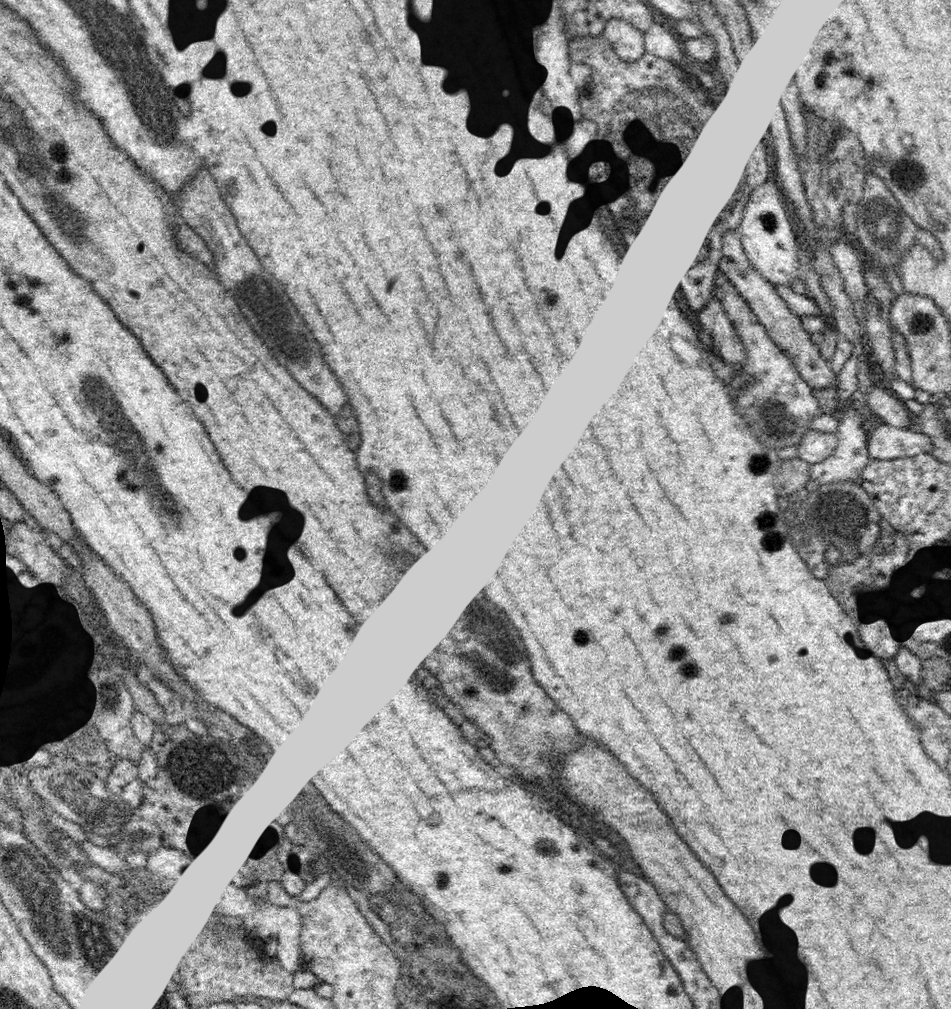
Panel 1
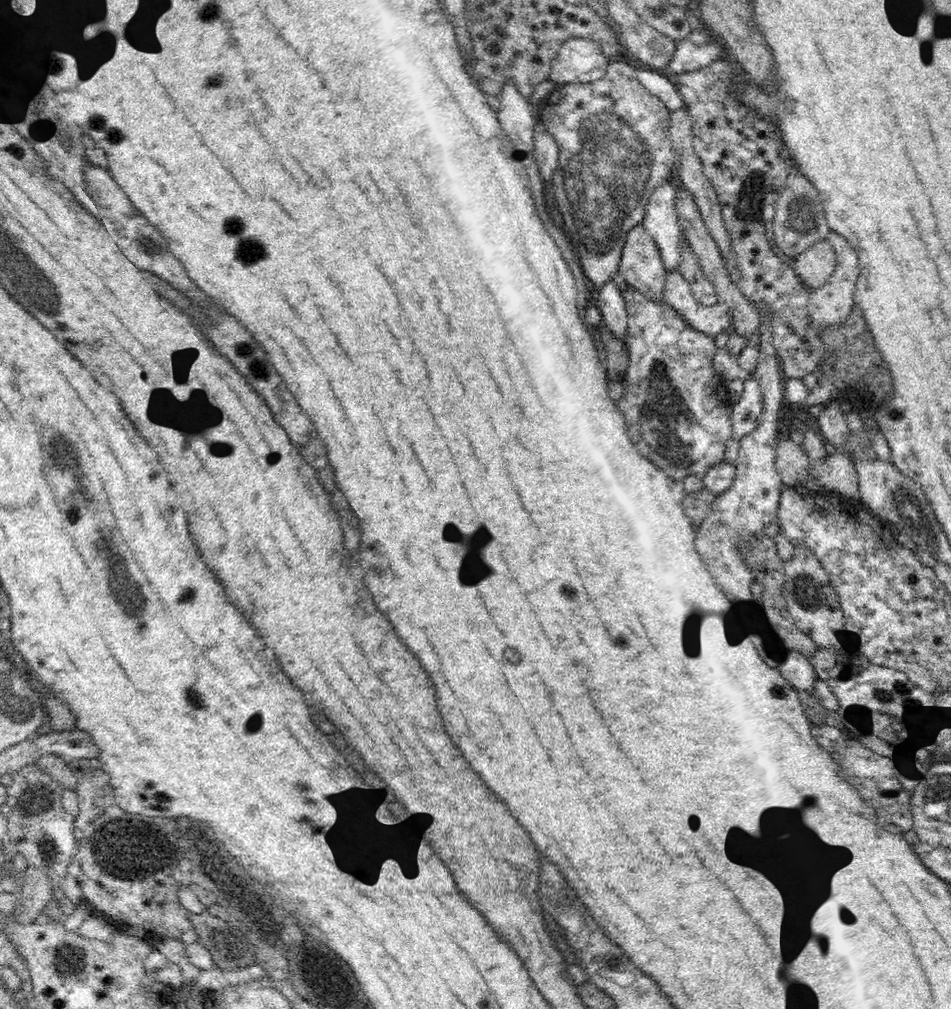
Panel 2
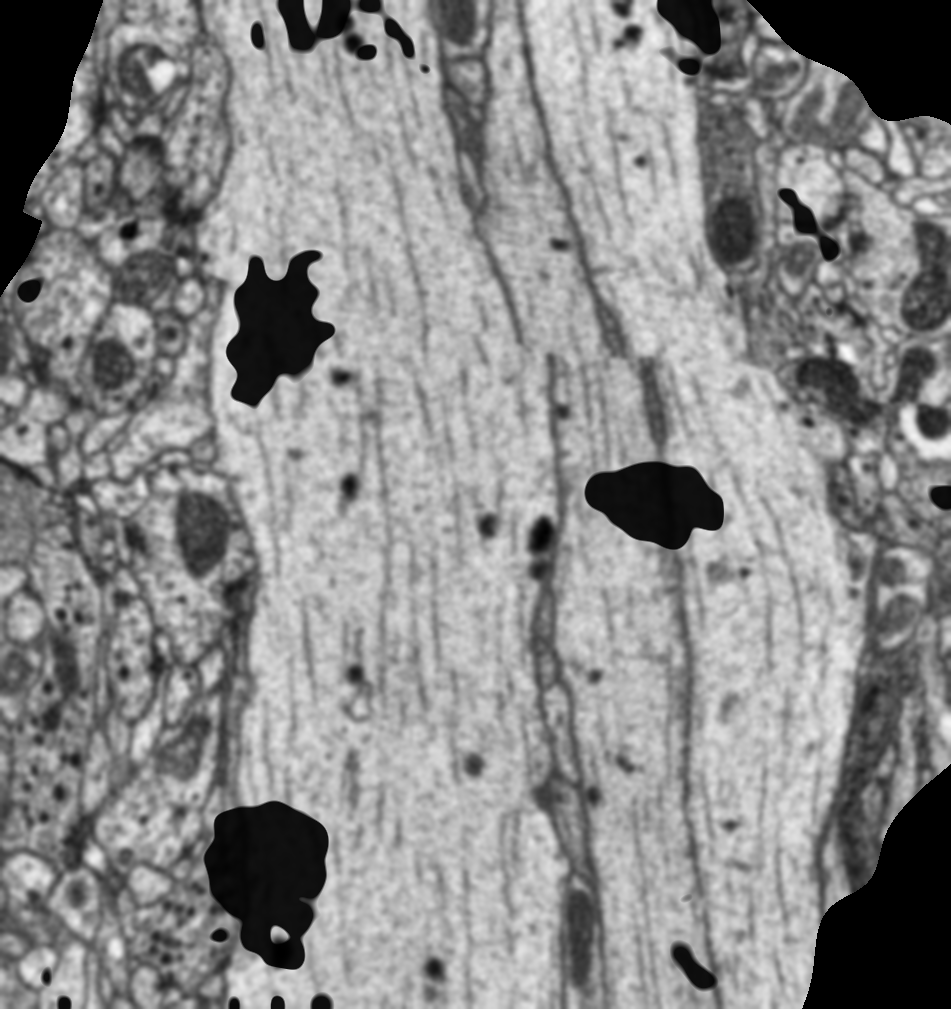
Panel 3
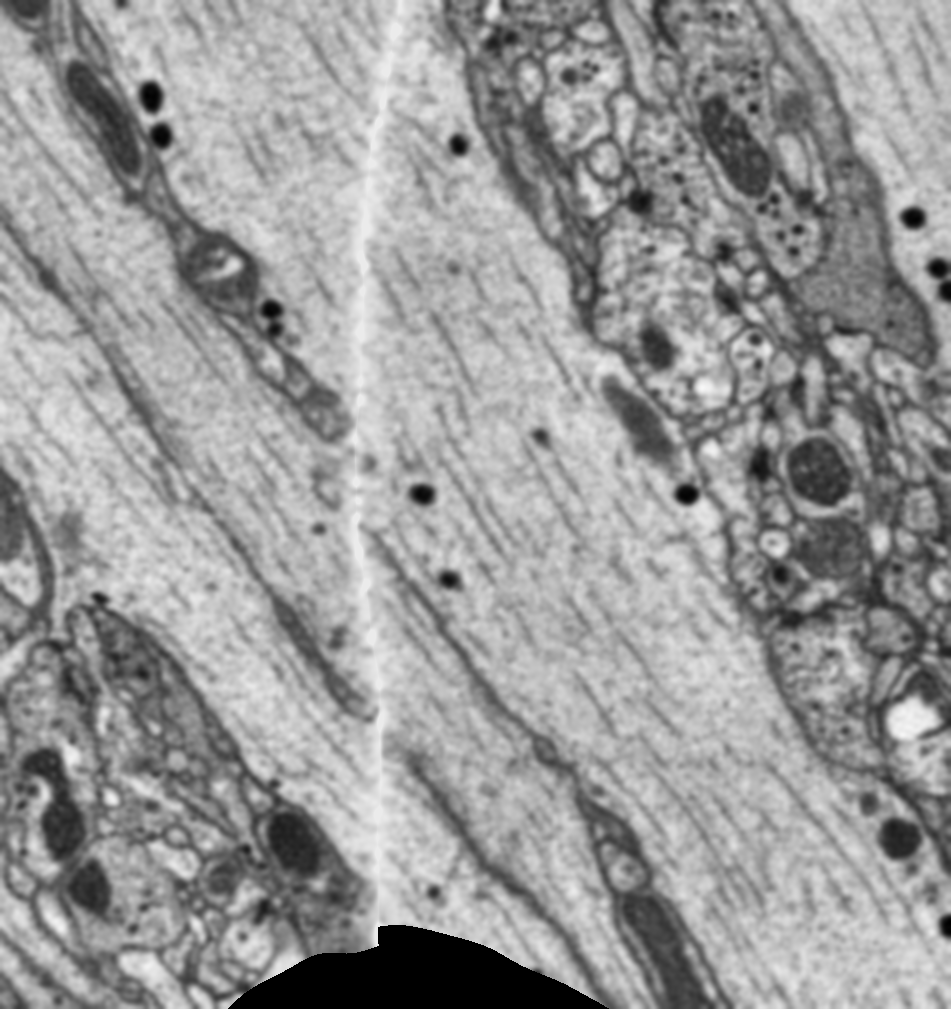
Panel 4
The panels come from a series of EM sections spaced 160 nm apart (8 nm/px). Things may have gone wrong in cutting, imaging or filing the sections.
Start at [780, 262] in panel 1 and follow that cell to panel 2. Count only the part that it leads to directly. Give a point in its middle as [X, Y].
[662, 223]

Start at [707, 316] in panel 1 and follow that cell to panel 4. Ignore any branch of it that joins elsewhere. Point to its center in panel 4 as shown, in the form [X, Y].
[596, 199]

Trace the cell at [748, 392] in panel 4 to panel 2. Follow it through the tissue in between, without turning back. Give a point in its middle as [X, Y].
[747, 413]

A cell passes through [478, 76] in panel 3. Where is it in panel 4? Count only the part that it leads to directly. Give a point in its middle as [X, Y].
[624, 872]

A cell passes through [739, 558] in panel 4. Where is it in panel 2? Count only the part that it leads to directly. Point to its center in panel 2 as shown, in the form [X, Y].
[754, 498]

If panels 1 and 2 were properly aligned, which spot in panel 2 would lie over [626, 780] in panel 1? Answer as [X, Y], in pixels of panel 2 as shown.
[541, 850]

